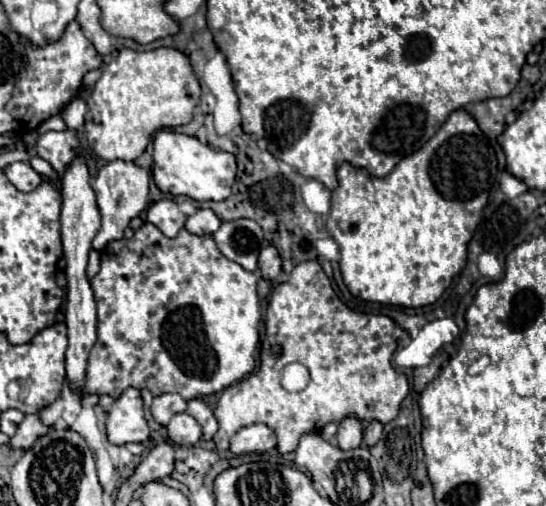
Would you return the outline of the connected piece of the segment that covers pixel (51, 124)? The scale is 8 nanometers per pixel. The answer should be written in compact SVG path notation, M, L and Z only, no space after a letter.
M54 115L54 117L46 119L36 131L38 131L38 135L42 135L42 133L46 133L46 131L62 131L62 129L66 129L64 119L62 119L60 115Z

